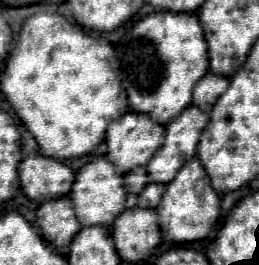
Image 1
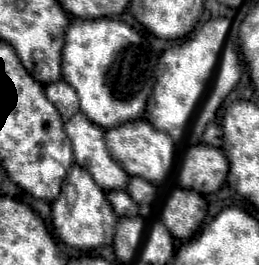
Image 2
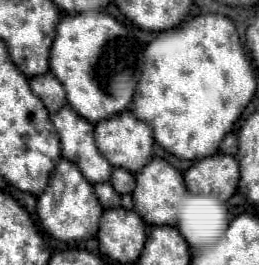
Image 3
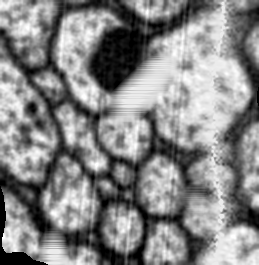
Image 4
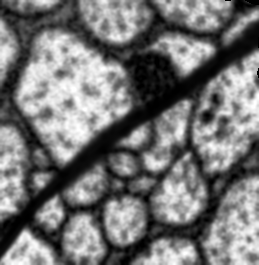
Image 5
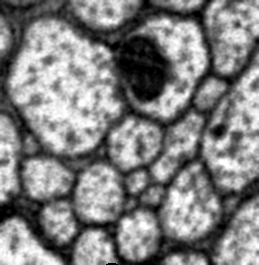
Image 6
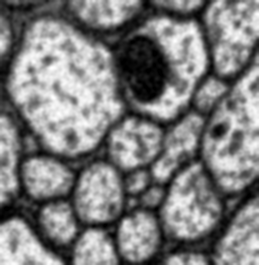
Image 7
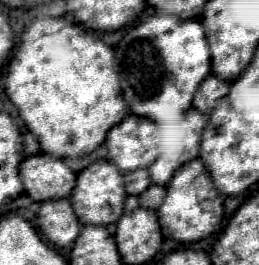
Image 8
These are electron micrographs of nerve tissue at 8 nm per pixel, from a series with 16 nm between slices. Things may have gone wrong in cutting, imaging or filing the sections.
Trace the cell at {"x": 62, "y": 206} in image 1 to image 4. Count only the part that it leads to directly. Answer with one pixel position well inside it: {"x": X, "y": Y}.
{"x": 201, "y": 219}

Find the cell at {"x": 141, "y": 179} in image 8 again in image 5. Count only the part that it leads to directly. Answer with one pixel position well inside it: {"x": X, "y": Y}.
{"x": 123, "y": 165}

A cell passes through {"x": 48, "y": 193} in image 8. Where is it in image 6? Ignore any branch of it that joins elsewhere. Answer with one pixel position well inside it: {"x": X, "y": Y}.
{"x": 44, "y": 178}

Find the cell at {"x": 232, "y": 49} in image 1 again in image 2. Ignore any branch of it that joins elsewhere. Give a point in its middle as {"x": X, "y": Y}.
{"x": 23, "y": 14}

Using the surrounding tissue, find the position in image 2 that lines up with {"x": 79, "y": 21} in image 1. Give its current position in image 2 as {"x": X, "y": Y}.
{"x": 191, "y": 28}

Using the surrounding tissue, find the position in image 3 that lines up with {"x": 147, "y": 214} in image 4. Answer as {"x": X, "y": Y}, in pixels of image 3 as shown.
{"x": 146, "y": 221}

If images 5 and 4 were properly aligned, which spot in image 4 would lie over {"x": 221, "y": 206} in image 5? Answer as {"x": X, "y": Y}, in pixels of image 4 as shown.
{"x": 26, "y": 215}

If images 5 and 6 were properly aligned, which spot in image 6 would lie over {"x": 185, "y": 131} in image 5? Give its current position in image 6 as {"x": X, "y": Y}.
{"x": 195, "y": 143}

